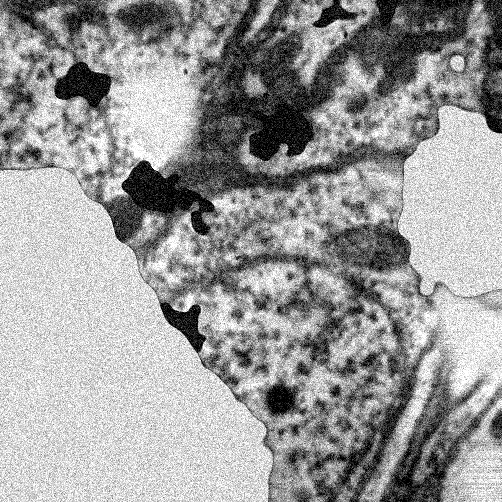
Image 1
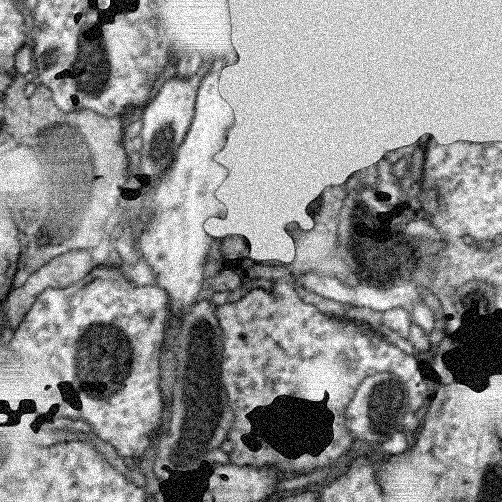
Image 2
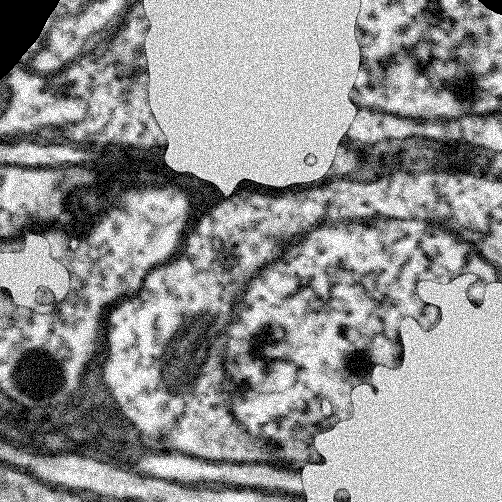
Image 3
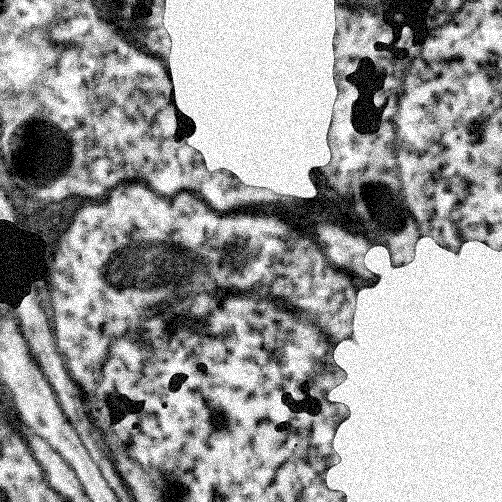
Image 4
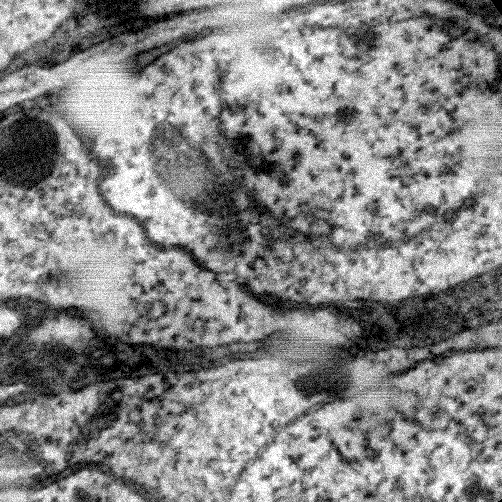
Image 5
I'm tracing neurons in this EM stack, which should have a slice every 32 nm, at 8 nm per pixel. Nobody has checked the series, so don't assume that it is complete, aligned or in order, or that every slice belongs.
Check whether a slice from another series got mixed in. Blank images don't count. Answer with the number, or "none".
2

